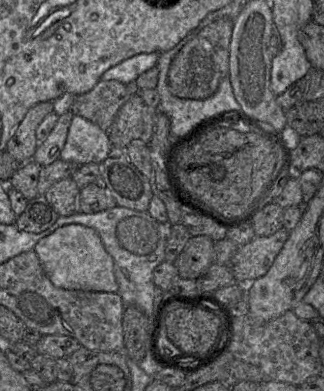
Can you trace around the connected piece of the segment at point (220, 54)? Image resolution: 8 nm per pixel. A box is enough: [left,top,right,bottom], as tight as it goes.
[168,18,233,100]

